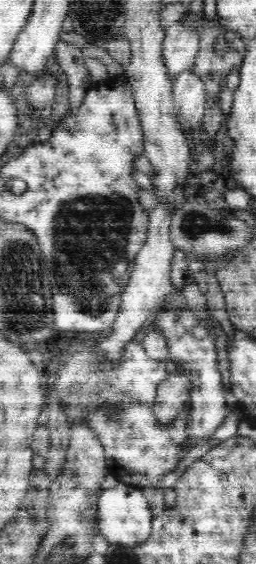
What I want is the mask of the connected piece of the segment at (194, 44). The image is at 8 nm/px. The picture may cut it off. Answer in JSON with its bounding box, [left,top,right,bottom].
[163,19,199,83]

